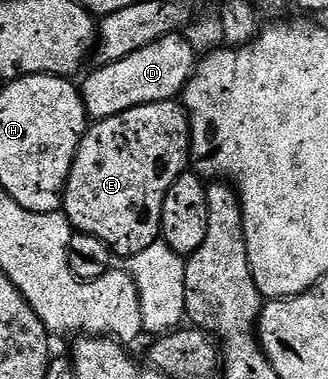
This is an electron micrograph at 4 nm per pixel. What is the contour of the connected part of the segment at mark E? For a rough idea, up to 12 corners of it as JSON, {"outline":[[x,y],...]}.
{"outline":[[176,100],[93,121],[64,185],[73,231],[127,260],[189,169]]}

